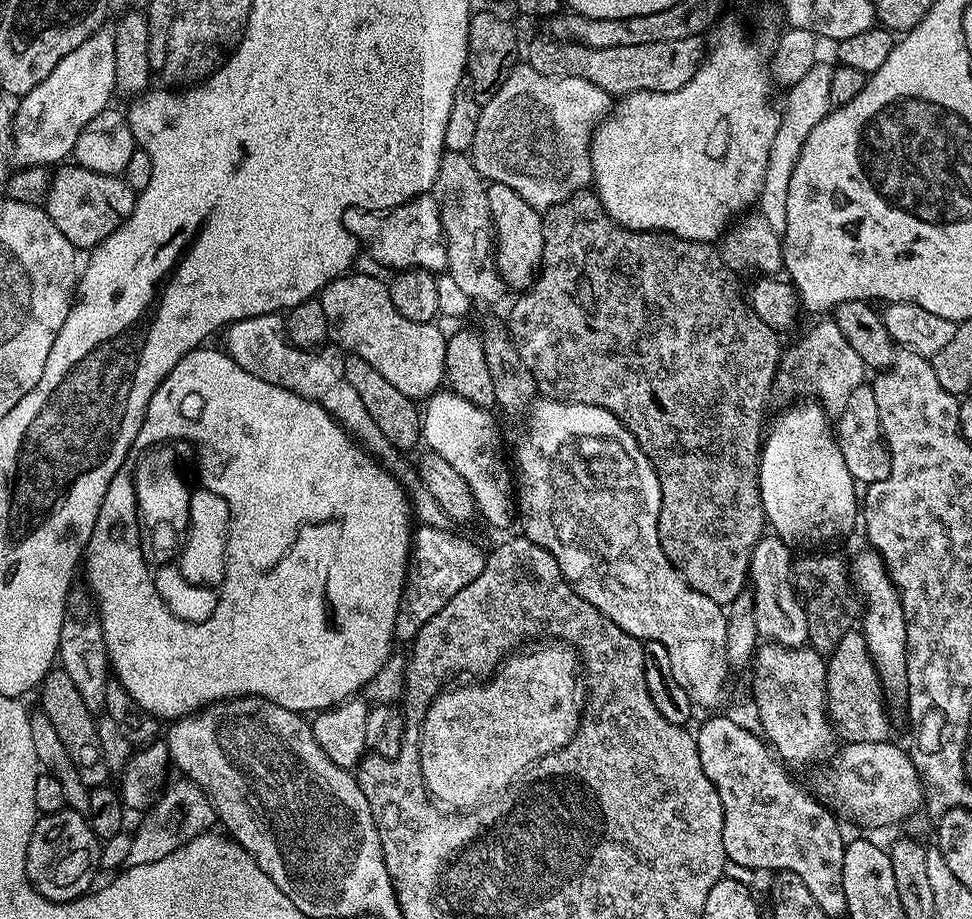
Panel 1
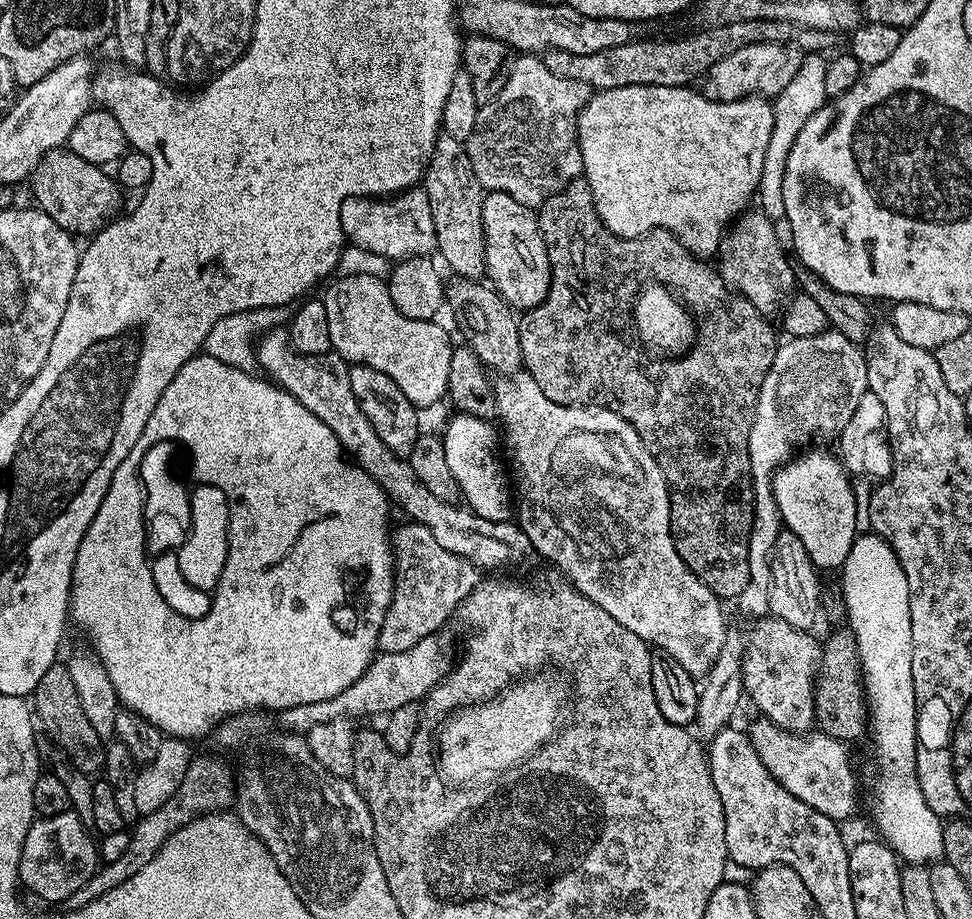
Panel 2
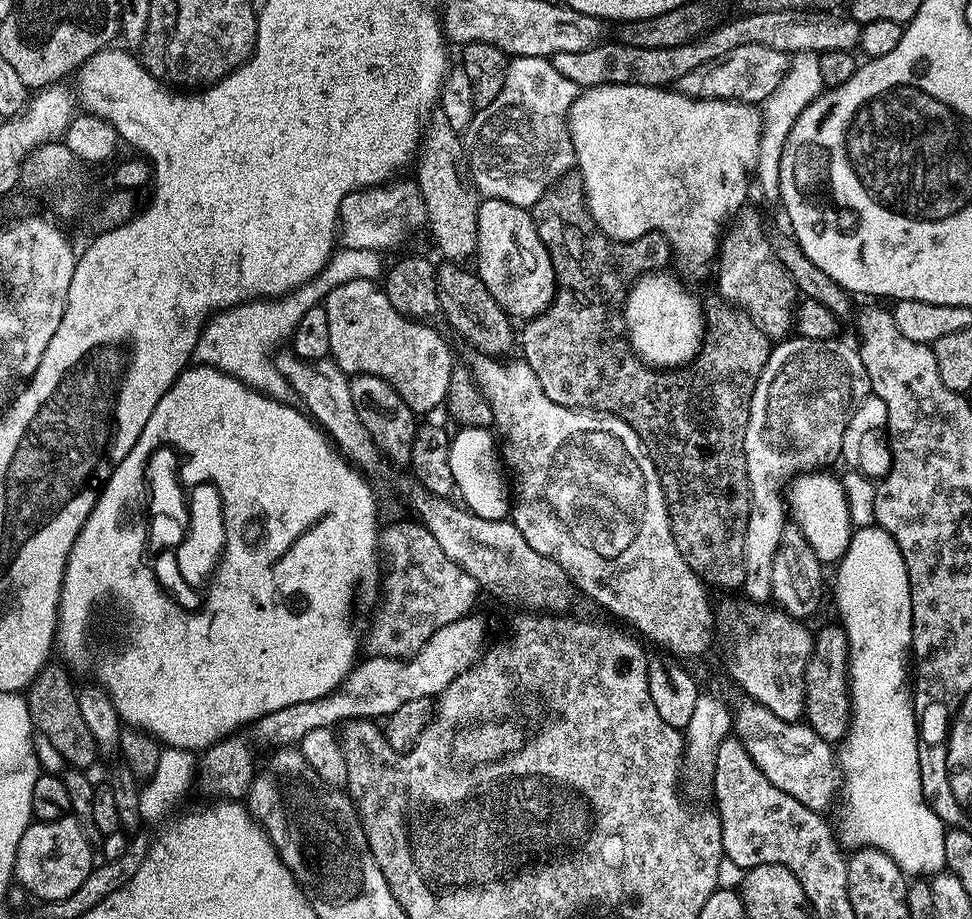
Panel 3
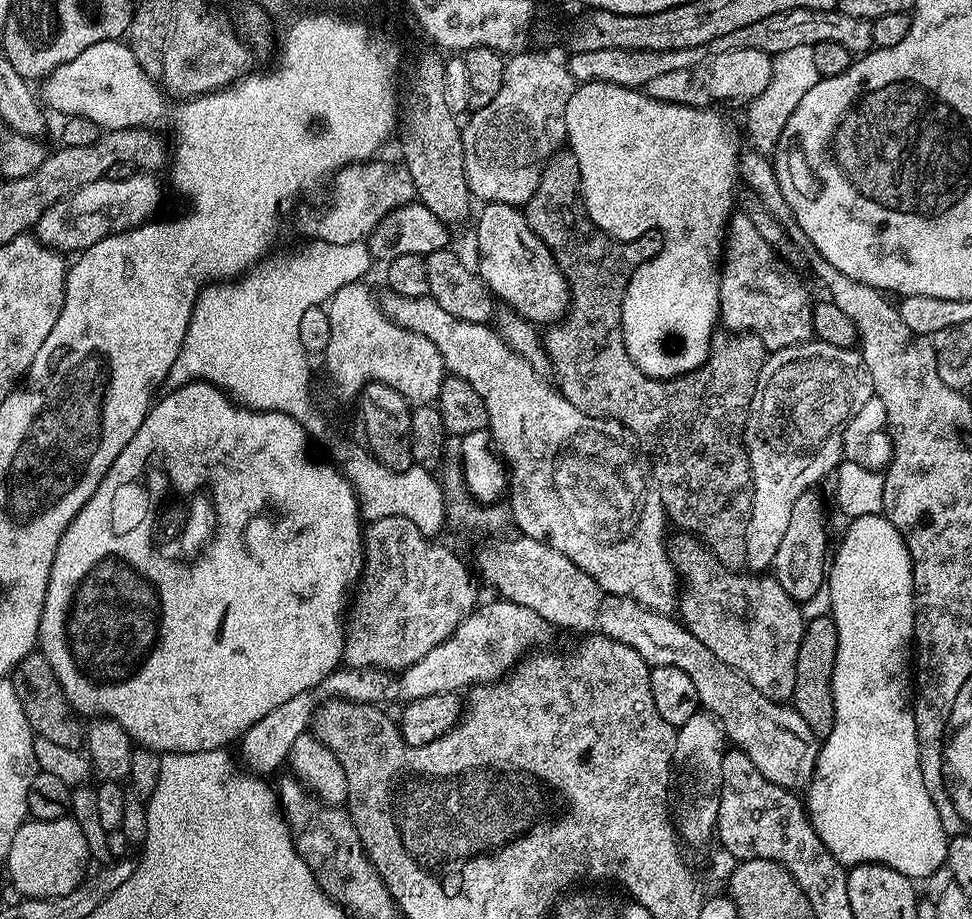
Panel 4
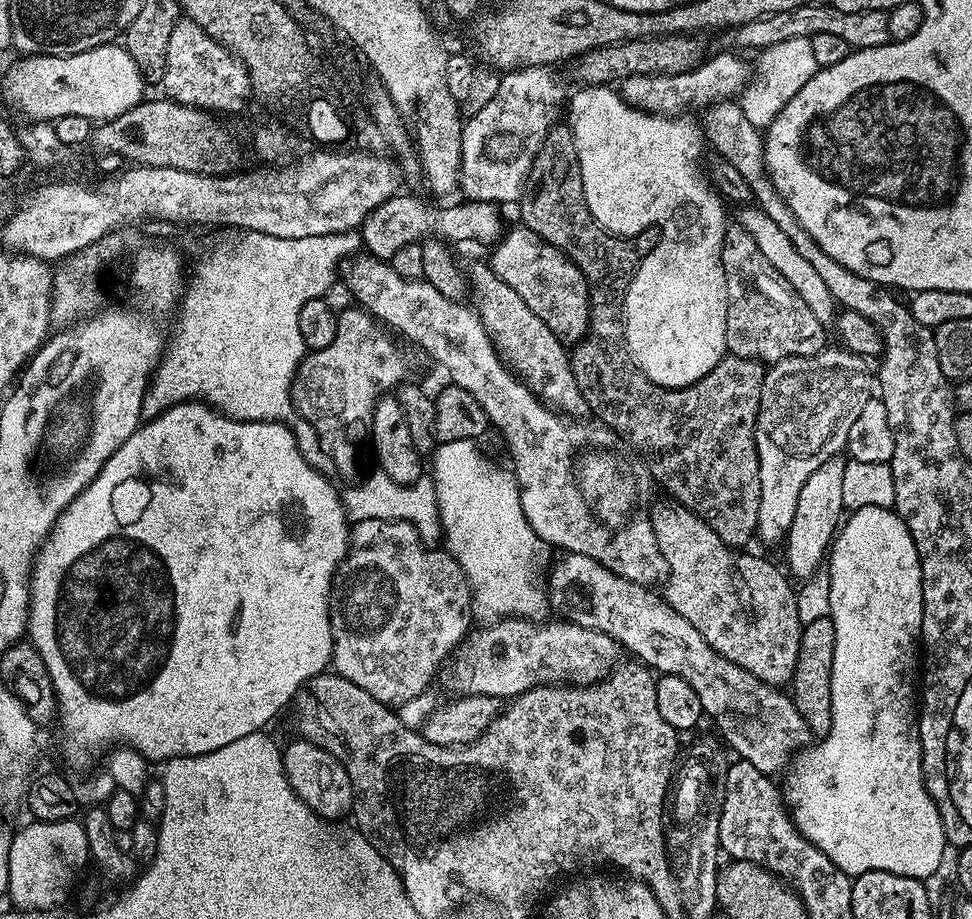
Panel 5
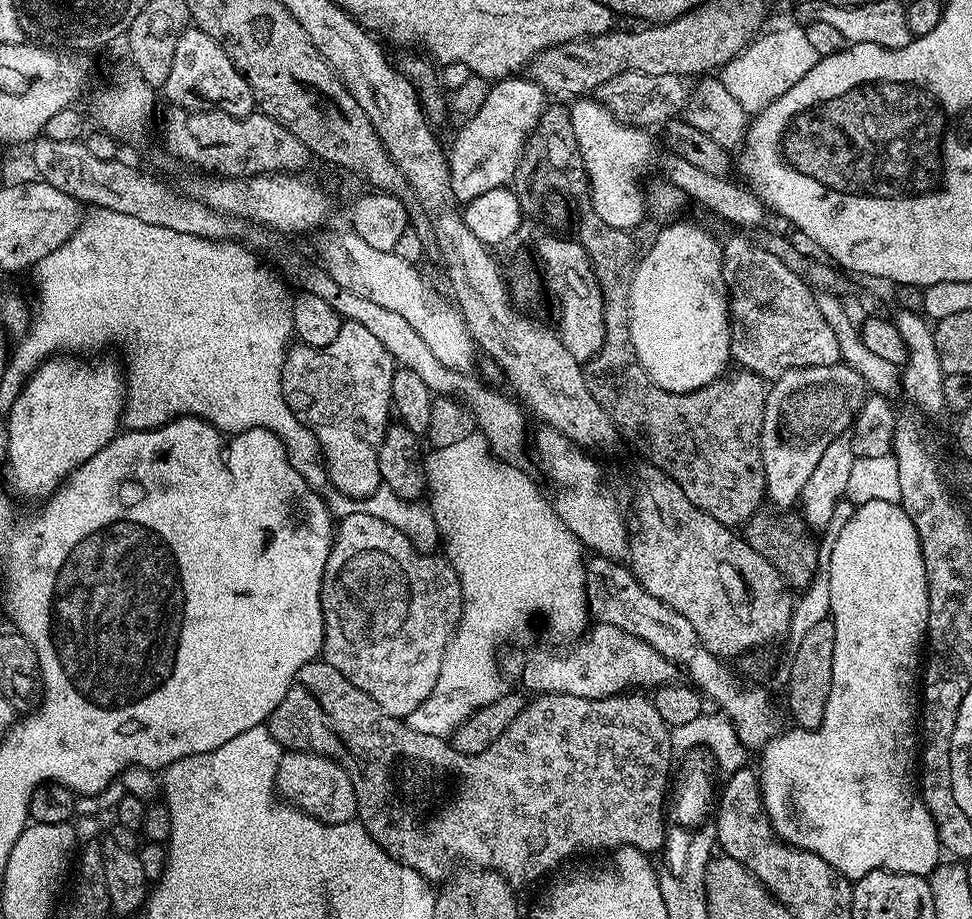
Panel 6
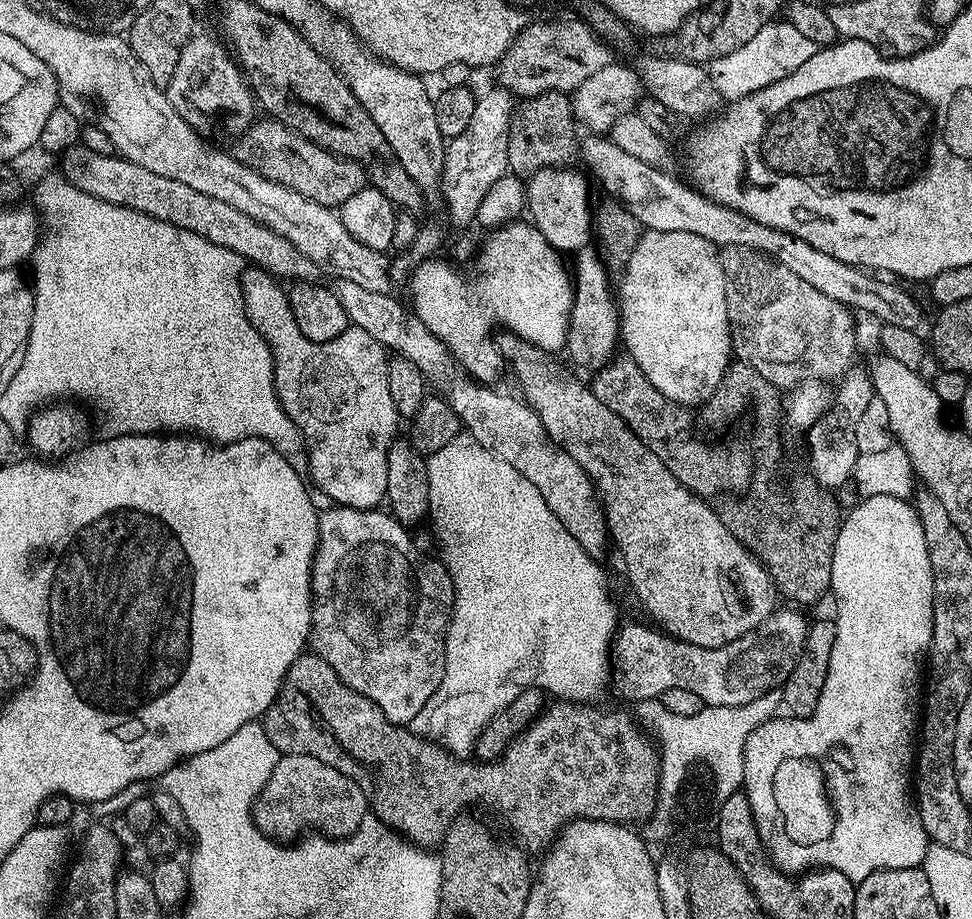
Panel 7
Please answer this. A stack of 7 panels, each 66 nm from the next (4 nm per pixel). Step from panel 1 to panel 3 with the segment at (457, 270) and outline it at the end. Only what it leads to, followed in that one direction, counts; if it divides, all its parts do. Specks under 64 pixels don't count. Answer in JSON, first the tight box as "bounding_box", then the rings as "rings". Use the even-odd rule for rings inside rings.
{"bounding_box":[414,118,482,262],"rings":[[[436,118],[432,125],[425,127],[419,149],[414,157],[414,179],[420,188],[424,199],[424,208],[428,211],[426,221],[427,231],[432,231],[432,240],[440,247],[440,252],[452,262],[464,262],[471,257],[476,250],[478,242],[478,206],[482,199],[472,182],[472,174],[468,170],[468,158],[461,133],[455,132],[442,118]]]}

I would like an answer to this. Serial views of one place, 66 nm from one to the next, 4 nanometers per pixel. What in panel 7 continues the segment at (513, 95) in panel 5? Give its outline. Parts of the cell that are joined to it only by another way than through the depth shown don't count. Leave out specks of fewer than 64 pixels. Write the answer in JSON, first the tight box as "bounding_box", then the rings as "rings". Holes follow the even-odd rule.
{"bounding_box":[442,86,514,224],"rings":[[[493,86],[485,96],[477,99],[470,126],[447,141],[442,189],[448,212],[456,224],[473,223],[482,198],[486,198],[486,190],[508,172],[508,139],[514,115],[512,102],[514,96],[508,89]]]}

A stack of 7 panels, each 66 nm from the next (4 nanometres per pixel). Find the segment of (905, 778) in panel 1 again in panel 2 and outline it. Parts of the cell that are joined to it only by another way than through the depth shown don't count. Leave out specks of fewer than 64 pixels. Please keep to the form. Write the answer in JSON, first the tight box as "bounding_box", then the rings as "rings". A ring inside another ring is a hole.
{"bounding_box":[746,718,856,822],"rings":[[[756,718],[752,725],[747,725],[746,731],[758,758],[762,758],[762,766],[766,766],[798,802],[806,802],[806,806],[818,810],[818,814],[826,814],[837,822],[845,822],[855,814],[856,772],[852,769],[852,756],[845,741],[830,738],[819,730],[807,734],[787,732],[763,718]]]}

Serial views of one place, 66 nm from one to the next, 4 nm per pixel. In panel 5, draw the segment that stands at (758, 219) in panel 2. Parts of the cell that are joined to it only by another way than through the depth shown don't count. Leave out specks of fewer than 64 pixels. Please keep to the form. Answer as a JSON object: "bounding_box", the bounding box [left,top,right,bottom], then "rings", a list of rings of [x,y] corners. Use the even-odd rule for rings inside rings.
{"bounding_box":[722,223,825,366],"rings":[[[729,223],[724,229],[722,266],[726,274],[726,290],[728,291],[726,342],[731,355],[745,356],[771,366],[791,356],[812,356],[815,352],[824,351],[825,325],[820,324],[818,318],[814,318],[814,314],[810,314],[810,306],[806,306],[806,302],[798,298],[798,294],[788,285],[787,280],[776,273],[776,268],[770,266],[770,262],[766,262],[762,250],[758,250],[758,242],[754,242],[754,238],[750,238],[750,234],[740,227],[739,223]]]}

